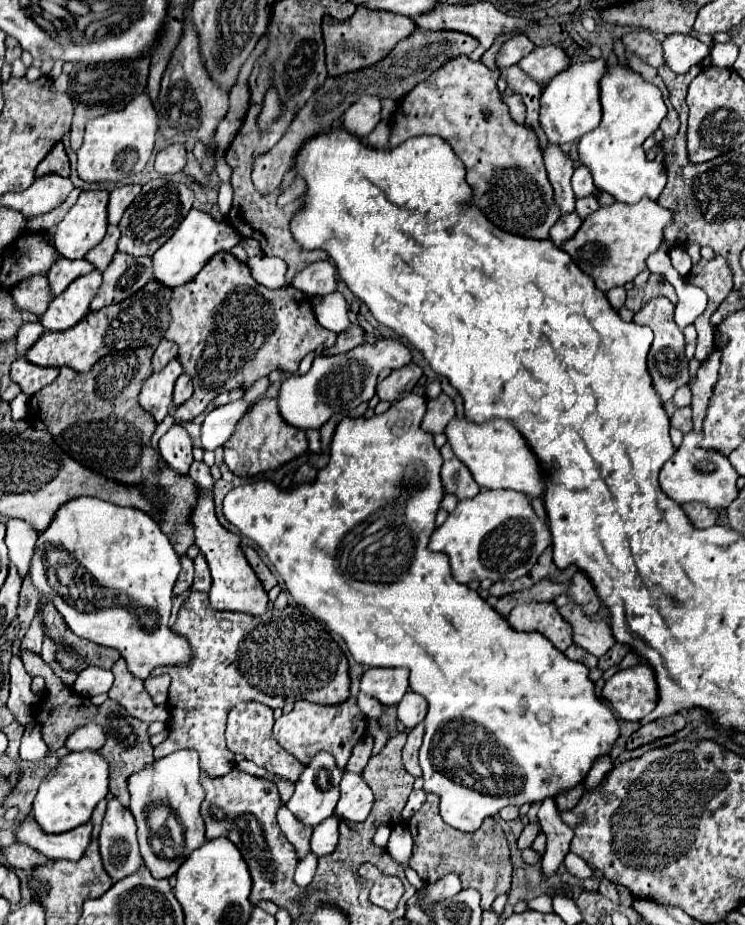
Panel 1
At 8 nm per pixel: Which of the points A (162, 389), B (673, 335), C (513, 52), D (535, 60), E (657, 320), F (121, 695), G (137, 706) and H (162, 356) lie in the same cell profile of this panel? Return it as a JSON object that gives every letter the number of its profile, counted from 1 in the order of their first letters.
{"A":1,"B":2,"C":3,"D":4,"E":2,"F":5,"G":5,"H":6}

